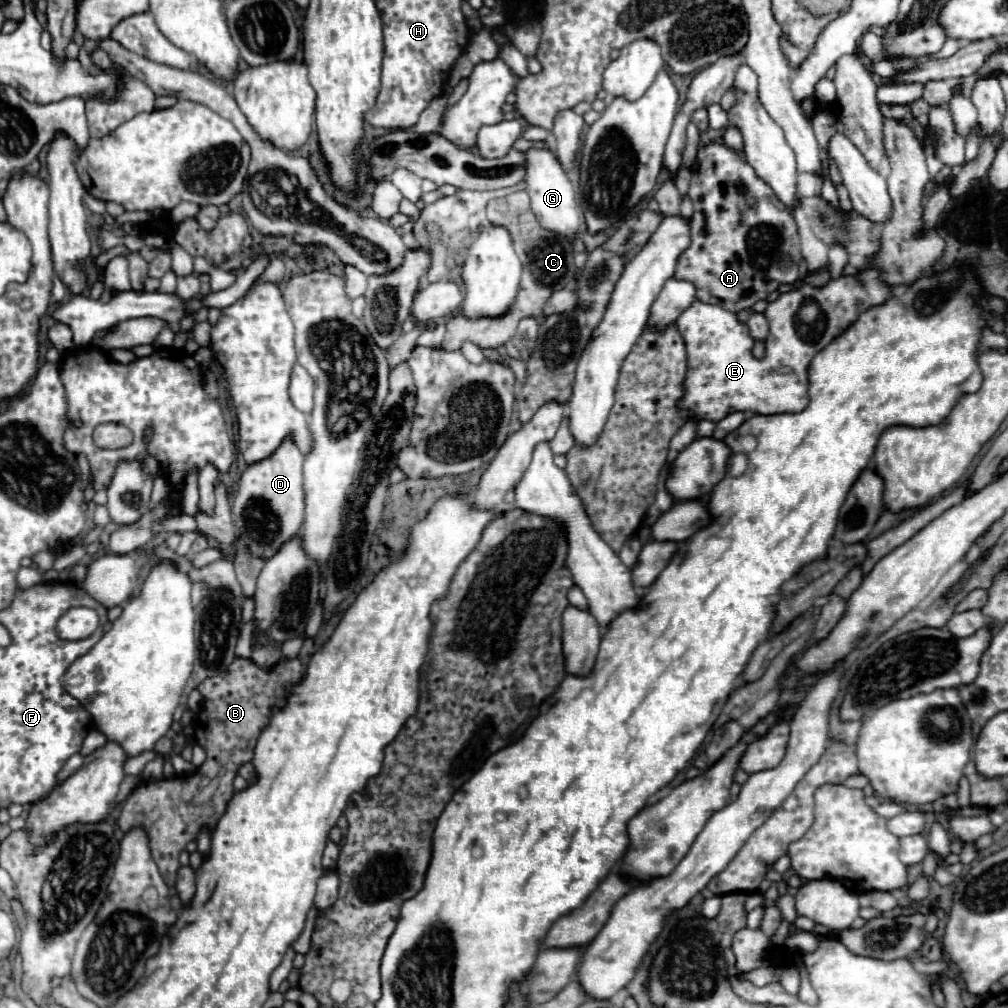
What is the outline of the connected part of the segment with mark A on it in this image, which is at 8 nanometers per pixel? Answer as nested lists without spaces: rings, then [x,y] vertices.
[[[712,142],[712,144],[706,144],[698,150],[698,158],[696,158],[696,164],[692,168],[692,182],[690,182],[690,190],[688,190],[692,202],[694,202],[694,214],[692,214],[692,244],[690,248],[680,256],[678,260],[678,268],[676,268],[676,278],[684,278],[684,280],[690,280],[696,284],[696,298],[702,300],[702,302],[708,302],[708,304],[718,304],[730,312],[740,312],[740,310],[746,310],[746,308],[752,308],[758,300],[766,300],[770,292],[774,292],[780,284],[794,284],[800,276],[800,238],[798,238],[798,230],[796,230],[796,222],[792,218],[792,212],[774,196],[772,188],[760,180],[754,172],[754,168],[744,160],[744,154],[726,146],[726,144],[718,144],[718,142]]]

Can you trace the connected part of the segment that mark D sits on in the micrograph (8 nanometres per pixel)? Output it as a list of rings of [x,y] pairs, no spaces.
[[[286,438],[274,454],[266,460],[250,464],[238,482],[232,500],[232,518],[240,530],[240,540],[250,548],[254,556],[270,558],[292,536],[296,536],[304,524],[304,454]]]

